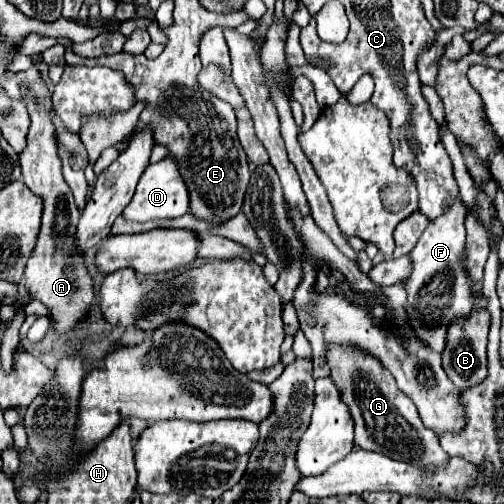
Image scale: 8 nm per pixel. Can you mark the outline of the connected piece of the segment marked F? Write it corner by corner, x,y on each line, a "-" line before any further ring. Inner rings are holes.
454,199
446,215
428,223
426,231
422,233
416,247
408,255
412,261
412,273
404,281
406,293
408,293
408,299
404,303
408,325
426,347
430,347
440,355
446,347
448,327
454,321
468,319
474,305
472,283
468,279
466,267
462,265
464,247
466,247
464,215
466,215
466,207
462,205
460,199

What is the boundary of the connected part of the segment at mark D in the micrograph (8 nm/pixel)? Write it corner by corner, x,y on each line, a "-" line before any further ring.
164,157
162,161
148,165
142,173
136,193
122,215
130,221
156,221
156,219
176,219
188,213
188,189
180,177
178,165
174,159

